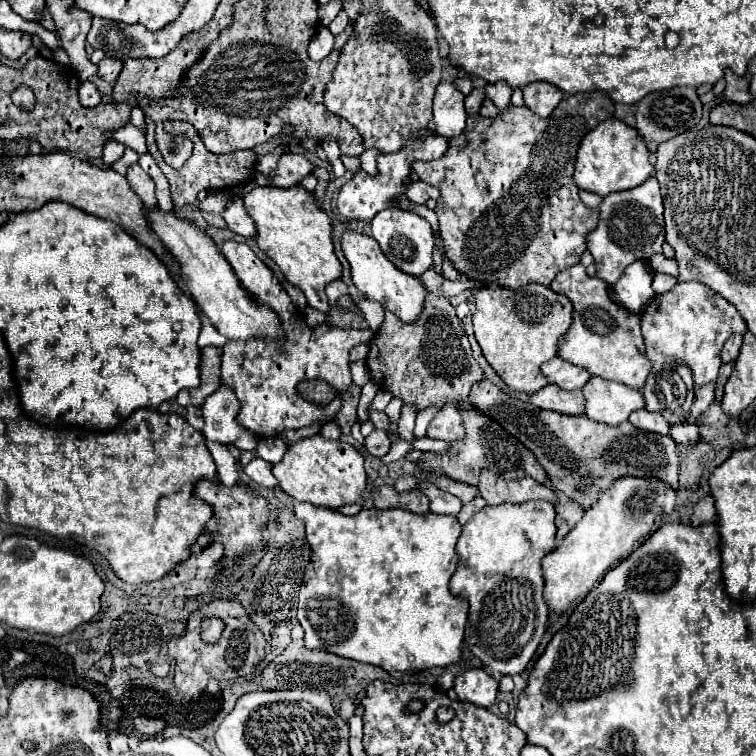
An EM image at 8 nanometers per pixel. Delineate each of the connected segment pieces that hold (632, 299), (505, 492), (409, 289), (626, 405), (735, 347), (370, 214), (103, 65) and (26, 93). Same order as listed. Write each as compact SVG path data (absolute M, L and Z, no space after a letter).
M642 260L632 262L612 290L618 304L622 304L626 310L632 310L634 314L642 314L648 302L654 298L650 266Z
M484 470L484 474L480 474L478 492L488 502L488 506L500 506L504 502L524 504L530 500L546 500L554 506L558 504L558 496L554 494L552 488L538 484L532 478L506 480L500 478L498 474L492 474L490 470Z
M346 232L342 236L342 250L344 250L346 260L352 266L352 280L366 298L380 302L386 310L390 310L404 322L416 322L416 318L420 316L420 312L424 308L424 300L428 294L426 286L418 278L396 270L396 266L392 266L392 262L388 262L388 258L384 258L378 242L366 234Z
M592 376L582 390L586 396L586 416L608 426L620 426L630 412L644 408L642 394L620 382Z
M734 334L730 340L726 340L722 348L722 362L734 362L738 358L740 346L742 346L742 334Z
M428 134L426 138L414 138L414 136L408 138L404 142L404 146L394 154L380 154L376 176L370 176L364 170L360 170L340 188L338 212L348 220L366 220L366 222L370 222L380 210L396 206L396 200L400 196L406 196L412 204L426 204L426 200L430 200L430 198L438 200L440 192L436 187L422 181L411 181L408 186L404 182L410 176L410 164L414 160L436 160L444 154L446 146L448 146L448 140L444 136Z
M102 58L102 62L98 64L98 76L106 82L116 82L118 74L122 70L122 62L116 58Z
M19 86L11 95L13 103L25 110L34 107L35 98L33 92L26 86Z

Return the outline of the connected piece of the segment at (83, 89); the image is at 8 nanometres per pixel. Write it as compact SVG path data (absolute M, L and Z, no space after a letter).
M82 82L80 84L80 104L86 108L94 108L100 104L100 94L98 88L92 82Z

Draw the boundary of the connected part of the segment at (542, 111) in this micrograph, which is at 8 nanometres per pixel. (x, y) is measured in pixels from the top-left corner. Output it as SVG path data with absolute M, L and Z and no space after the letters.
M530 82L528 86L524 86L522 92L524 92L524 104L540 118L548 118L548 114L564 98L564 92L556 90L556 86L550 82Z

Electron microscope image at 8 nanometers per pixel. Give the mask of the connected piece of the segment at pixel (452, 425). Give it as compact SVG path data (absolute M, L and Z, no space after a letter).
M454 404L444 406L430 422L426 436L438 440L460 440L464 436L464 426L458 408Z

